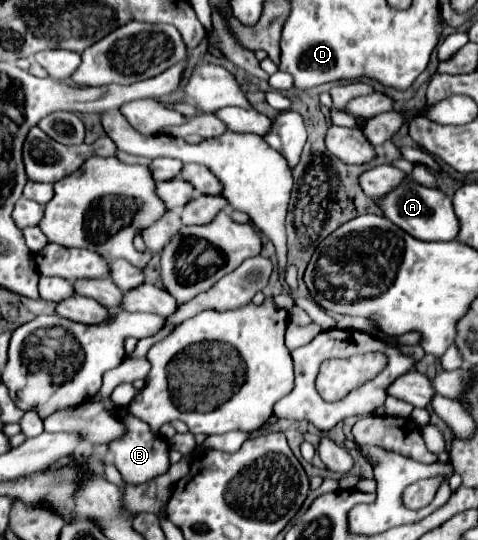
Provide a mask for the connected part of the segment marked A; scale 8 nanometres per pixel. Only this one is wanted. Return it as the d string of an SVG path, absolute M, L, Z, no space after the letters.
M407 178L399 188L389 192L385 198L377 200L383 214L403 228L407 234L415 236L417 240L455 240L459 232L459 220L453 212L453 202L441 190L425 188L411 178Z

